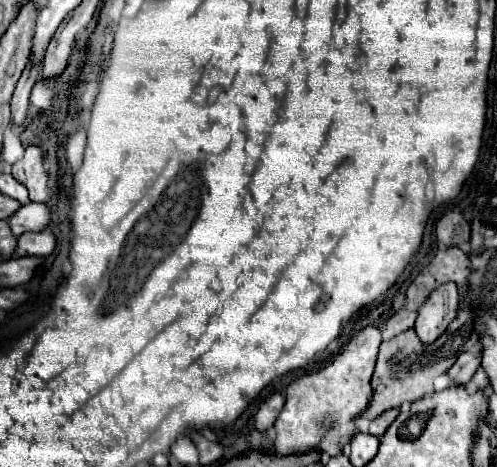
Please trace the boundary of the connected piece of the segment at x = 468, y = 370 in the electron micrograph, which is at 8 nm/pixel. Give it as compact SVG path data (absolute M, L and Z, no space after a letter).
M462 353L458 361L448 369L448 375L456 385L466 385L478 367L480 367L480 353Z

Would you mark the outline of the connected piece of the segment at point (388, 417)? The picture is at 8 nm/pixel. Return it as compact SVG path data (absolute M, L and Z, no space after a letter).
M388 409L386 413L382 413L382 417L376 417L370 421L370 433L376 437L382 437L382 433L390 427L390 423L398 417L398 409Z

